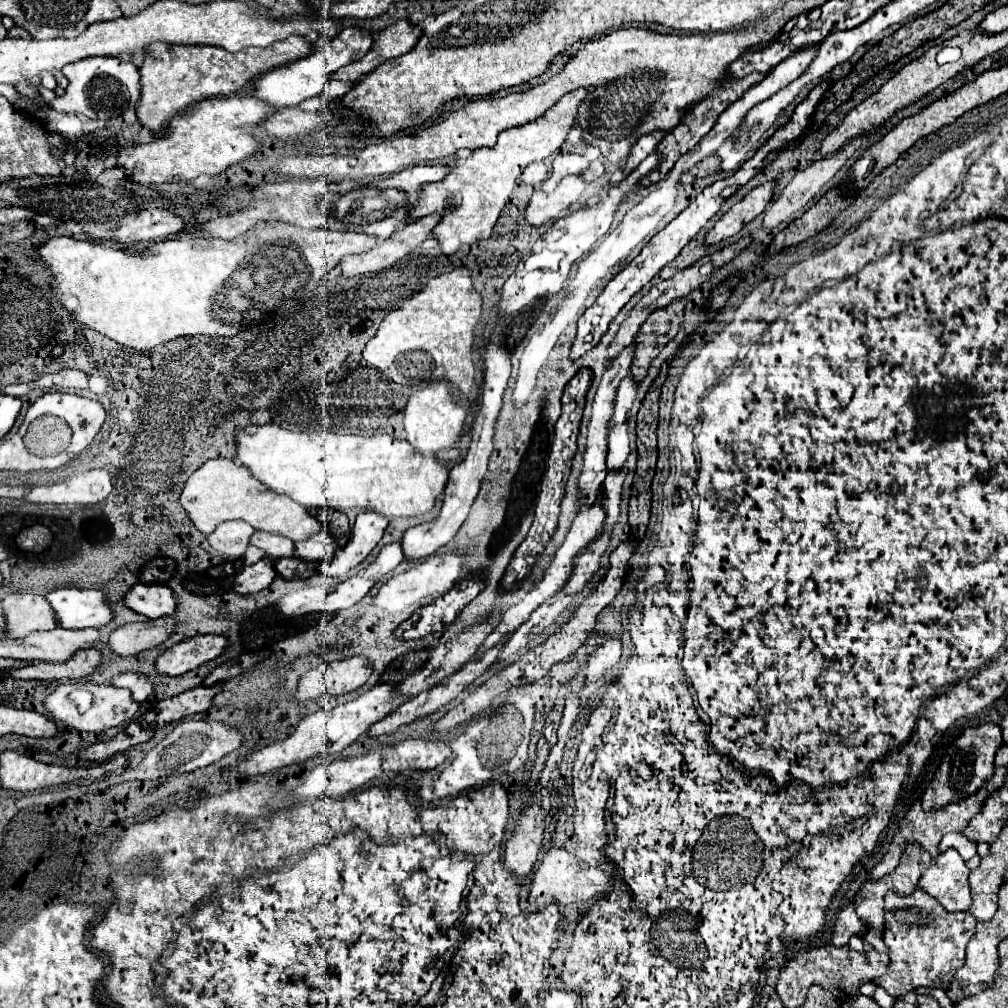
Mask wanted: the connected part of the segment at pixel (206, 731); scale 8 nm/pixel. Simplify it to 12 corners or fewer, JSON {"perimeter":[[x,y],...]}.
{"perimeter":[[182,721],[136,765],[136,779],[202,769],[242,743],[218,721]]}

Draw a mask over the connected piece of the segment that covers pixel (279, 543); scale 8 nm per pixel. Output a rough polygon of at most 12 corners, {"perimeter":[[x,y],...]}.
{"perimeter":[[256,531],[250,539],[266,557],[280,559],[294,555],[294,543],[284,535]]}

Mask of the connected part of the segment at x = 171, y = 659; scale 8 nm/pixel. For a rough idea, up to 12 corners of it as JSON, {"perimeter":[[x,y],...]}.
{"perimeter":[[200,635],[166,649],[154,663],[160,675],[184,675],[216,659],[220,635]]}

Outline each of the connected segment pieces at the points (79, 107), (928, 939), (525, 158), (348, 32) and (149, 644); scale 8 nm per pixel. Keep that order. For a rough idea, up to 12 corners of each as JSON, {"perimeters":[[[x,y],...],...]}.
{"perimeters":[[[90,57],[62,69],[60,113],[114,119],[140,99],[132,61]],[[926,891],[886,895],[890,967],[902,997],[948,989],[976,919]],[[578,101],[502,131],[426,185],[446,255],[488,239],[524,167],[564,145]],[[346,27],[326,47],[256,79],[254,95],[296,107],[370,51],[370,29]],[[174,619],[128,623],[108,647],[122,657],[166,641]]]}

